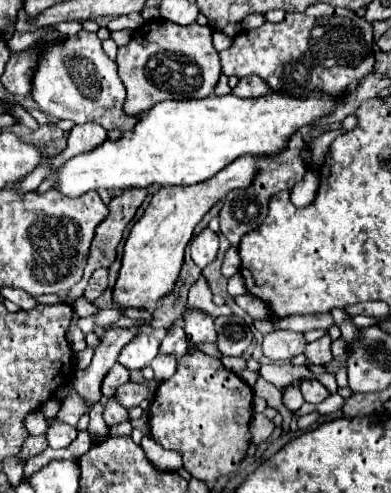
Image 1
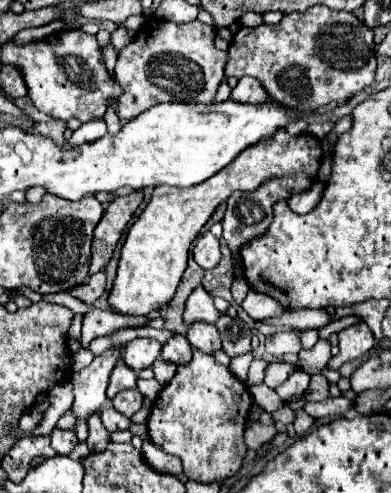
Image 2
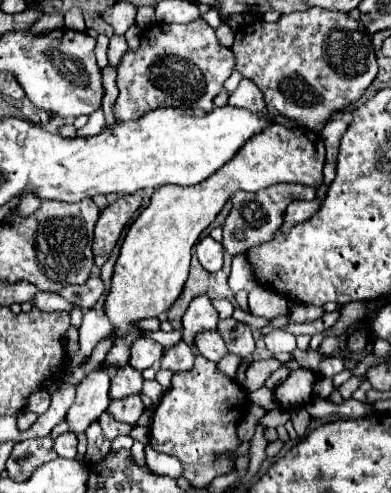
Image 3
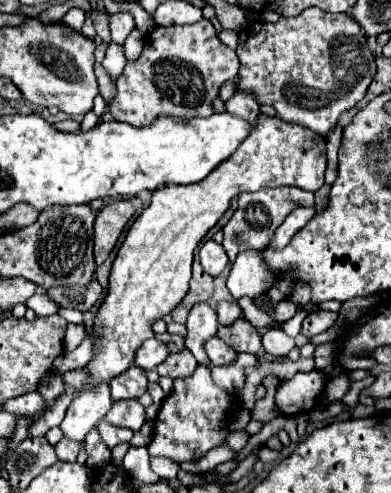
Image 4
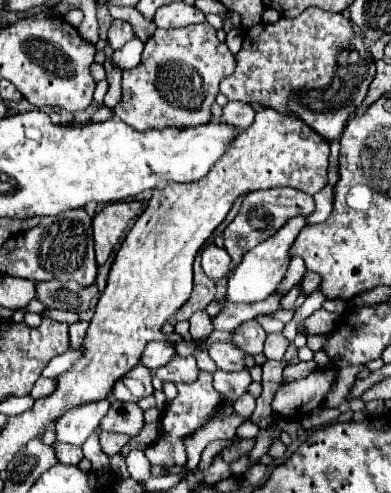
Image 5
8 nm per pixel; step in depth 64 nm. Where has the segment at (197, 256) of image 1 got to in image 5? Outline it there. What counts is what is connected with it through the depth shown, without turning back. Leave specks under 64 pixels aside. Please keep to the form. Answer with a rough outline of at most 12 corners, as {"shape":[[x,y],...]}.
{"shape":[[214,242],[202,250],[202,268],[212,280],[230,274],[230,256]]}

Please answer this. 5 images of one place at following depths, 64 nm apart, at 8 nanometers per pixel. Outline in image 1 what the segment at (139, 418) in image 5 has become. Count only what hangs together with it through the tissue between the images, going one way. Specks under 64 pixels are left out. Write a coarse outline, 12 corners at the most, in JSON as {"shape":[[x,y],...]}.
{"shape":[[138,382],[122,384],[116,398],[124,408],[152,398],[152,388]]}

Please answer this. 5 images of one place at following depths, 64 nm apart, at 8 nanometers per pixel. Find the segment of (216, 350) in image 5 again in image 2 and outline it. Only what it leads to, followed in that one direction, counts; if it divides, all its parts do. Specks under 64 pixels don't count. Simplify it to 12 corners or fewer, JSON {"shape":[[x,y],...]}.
{"shape":[[192,322],[186,338],[194,348],[220,350],[214,324]]}

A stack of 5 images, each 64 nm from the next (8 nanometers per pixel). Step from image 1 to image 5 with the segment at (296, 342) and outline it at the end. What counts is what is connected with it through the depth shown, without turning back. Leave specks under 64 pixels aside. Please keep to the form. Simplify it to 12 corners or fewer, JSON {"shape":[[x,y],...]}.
{"shape":[[268,334],[264,356],[282,360],[290,340],[282,334]]}

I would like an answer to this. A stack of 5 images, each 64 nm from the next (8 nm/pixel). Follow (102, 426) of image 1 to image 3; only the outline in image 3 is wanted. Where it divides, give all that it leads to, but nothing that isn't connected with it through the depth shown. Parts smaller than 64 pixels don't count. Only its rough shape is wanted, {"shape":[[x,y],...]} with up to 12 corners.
{"shape":[[98,422],[88,426],[86,464],[110,452],[110,440]]}

